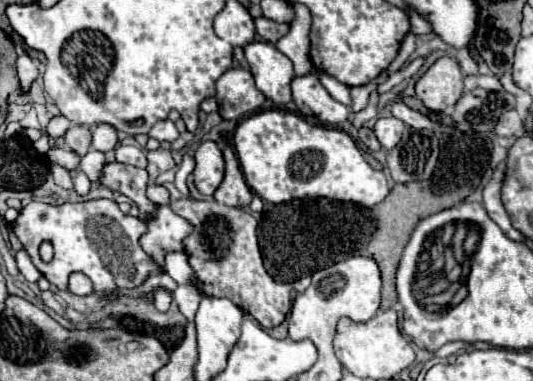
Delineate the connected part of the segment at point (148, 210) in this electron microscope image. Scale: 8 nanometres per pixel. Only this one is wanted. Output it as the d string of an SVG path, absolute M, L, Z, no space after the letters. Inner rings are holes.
M110 163L104 167L104 175L100 183L132 199L138 205L142 219L148 219L154 215L156 205L146 197L146 183L148 183L146 169L138 169L124 163Z

